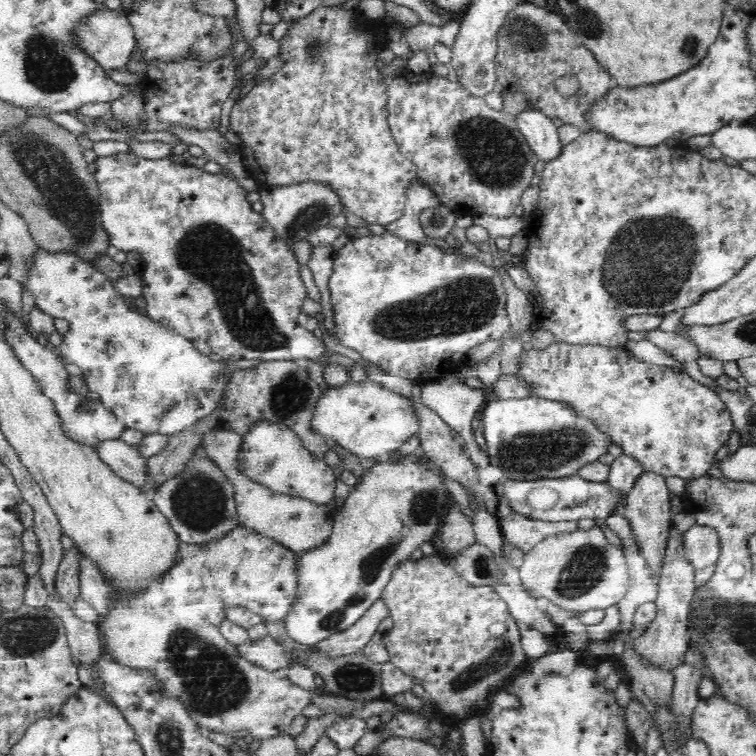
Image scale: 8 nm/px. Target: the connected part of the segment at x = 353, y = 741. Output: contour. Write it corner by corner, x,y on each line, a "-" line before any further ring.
360,716
336,717
329,720
325,736
339,751
354,749
367,732
366,723

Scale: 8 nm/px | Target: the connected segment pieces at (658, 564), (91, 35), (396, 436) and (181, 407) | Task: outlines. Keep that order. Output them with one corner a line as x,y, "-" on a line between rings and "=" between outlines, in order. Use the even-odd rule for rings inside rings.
644,472
626,493
624,518
630,523
630,534
634,535
634,543
646,563
650,577
658,582
666,558
666,549
670,534
670,498
671,492
666,487
665,478
655,473
=
106,7
96,11
92,19
86,19
85,23
77,26
77,40
80,40
81,48
84,48
106,70
116,68
122,71
128,67
134,49
137,47
137,40
130,21
126,19
126,12
=
368,378
362,382
348,381
339,387
323,392
314,411
312,423
313,428
327,436
331,443
337,442
359,457
376,459
379,462
388,461
391,454
398,452
402,442
408,440
408,436
418,434
418,417
410,405
410,399
=
40,249
38,254
36,254
36,258
34,258
34,266
32,266
28,282
28,288
35,296
37,307
42,312
53,316
55,319
64,318
70,322
69,338
59,347
61,356
82,369
81,376
87,384
89,391
100,394
98,402
102,403
110,412
113,412
126,425
126,428
140,430
145,435
152,433
173,435
182,432
188,426
192,426
196,420
200,420
200,418
204,418
204,416
208,416
208,414
212,414
216,410
216,404
220,402
226,385
224,382
224,363
220,361
214,362
208,355
199,353
193,347
192,342
182,336
173,334
172,331
168,331
159,323
155,323
147,314
132,311
126,301
124,301
125,298
120,296
120,293
114,288
114,282
102,275
92,264
83,262
78,256
71,255
70,252
52,254

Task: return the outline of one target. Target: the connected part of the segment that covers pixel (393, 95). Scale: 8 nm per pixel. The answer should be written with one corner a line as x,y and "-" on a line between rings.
408,68
387,87
389,127
400,152
411,160
419,180
430,186
439,203
452,209
458,217
482,214
505,218
513,216
525,189
531,186
536,153
520,132
515,117
492,109
482,96
474,96
460,81
434,75
431,70
413,73

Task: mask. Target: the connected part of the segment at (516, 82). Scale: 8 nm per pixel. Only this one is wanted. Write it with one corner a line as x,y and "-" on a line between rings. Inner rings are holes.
522,2
506,17
504,24
498,31
497,43
497,52
494,58
497,82
502,84
504,88
512,89
514,92
525,92
525,95
529,96
533,104
537,105
538,110
541,110
551,119
558,118
563,120
566,124
578,127
578,130
582,131
582,133
594,131
593,121
590,119
589,112
612,91
615,83
610,73
600,66
600,63
596,61
590,50
576,42
576,30
572,32
558,14
550,14
550,12
546,12
546,9
540,8
540,6
-
566,74
574,74
580,81
580,90
574,97
562,96
554,88
556,78
566,76

